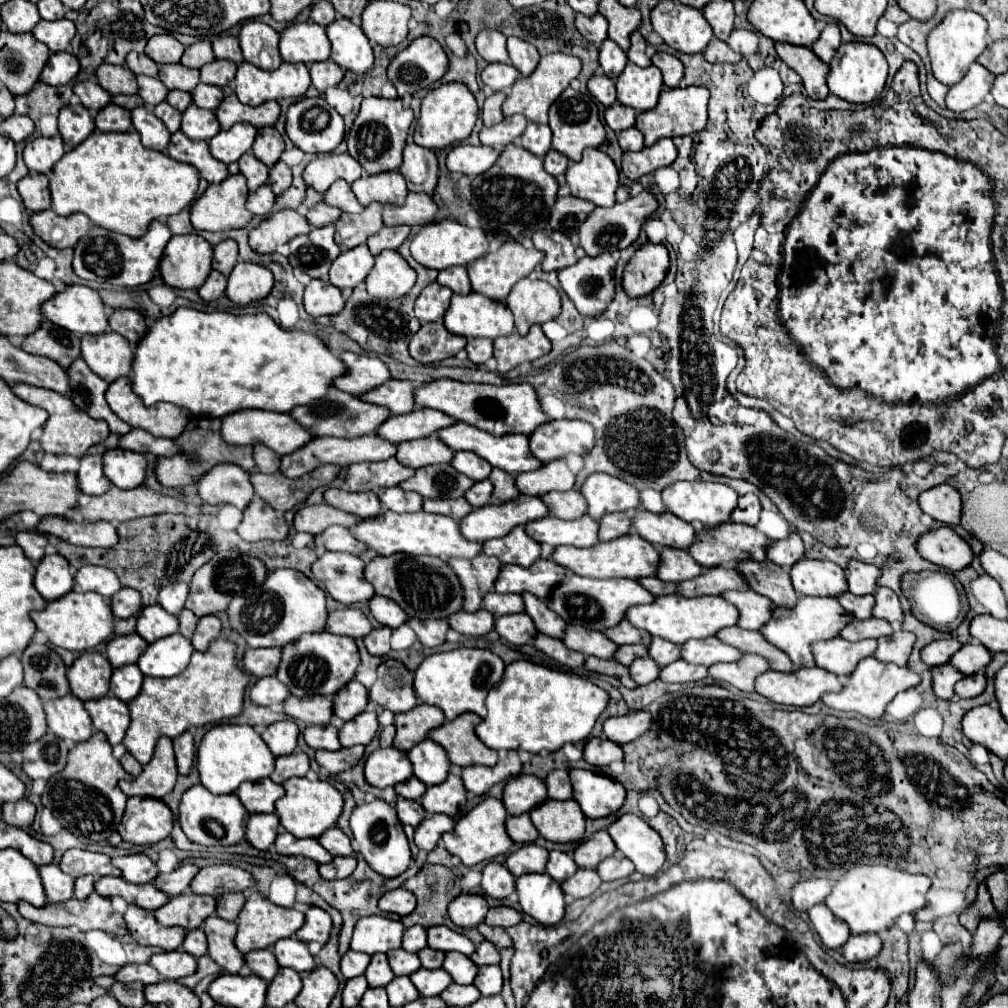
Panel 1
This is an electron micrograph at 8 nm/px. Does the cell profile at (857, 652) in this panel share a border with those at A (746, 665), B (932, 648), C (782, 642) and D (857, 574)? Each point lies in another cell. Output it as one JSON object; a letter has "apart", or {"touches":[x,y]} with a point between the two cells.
{"A":"apart","B":"apart","C":{"touches":[819,641]},"D":"apart"}

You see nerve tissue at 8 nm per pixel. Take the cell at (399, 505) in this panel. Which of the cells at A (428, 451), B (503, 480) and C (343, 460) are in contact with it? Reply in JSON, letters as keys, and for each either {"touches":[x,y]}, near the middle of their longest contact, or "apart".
{"A":"apart","B":"apart","C":"apart"}

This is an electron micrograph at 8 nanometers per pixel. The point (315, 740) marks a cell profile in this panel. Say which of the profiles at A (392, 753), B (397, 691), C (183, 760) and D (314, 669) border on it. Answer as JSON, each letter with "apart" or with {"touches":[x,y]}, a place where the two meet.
{"A":"apart","B":"apart","C":"apart","D":"apart"}

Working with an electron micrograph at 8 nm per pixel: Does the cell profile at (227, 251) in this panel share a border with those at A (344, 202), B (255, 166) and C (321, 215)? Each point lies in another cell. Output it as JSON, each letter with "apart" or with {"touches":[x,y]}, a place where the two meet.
{"A":"apart","B":"apart","C":"apart"}

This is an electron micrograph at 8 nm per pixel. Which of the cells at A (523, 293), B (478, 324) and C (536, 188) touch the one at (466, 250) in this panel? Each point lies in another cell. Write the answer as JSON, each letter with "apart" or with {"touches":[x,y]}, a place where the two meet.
{"A":"apart","B":"apart","C":{"touches":[485,232]}}

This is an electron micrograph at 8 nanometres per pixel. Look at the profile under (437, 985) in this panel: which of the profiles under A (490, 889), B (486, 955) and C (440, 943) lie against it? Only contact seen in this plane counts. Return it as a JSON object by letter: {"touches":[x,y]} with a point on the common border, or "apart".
{"A":"apart","B":"apart","C":"apart"}

